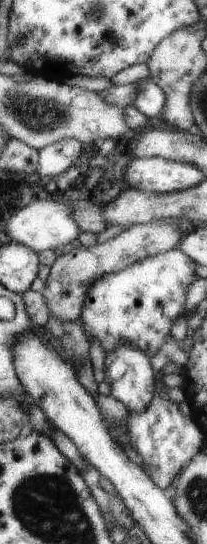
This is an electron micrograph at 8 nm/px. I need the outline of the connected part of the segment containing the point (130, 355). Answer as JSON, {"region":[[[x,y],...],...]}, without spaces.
{"region":[[[122,343],[106,355],[106,368],[116,358],[123,360],[128,367],[121,378],[109,380],[111,395],[123,402],[128,412],[142,413],[156,392],[156,374],[152,371],[150,358],[128,343]]]}

